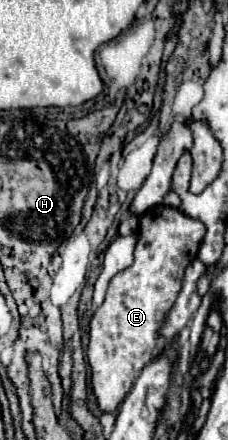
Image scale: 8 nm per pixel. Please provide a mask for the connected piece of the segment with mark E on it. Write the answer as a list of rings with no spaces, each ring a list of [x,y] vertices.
[[[158,205],[142,215],[134,263],[110,281],[106,299],[90,321],[86,357],[92,369],[92,389],[102,411],[114,411],[122,403],[142,367],[152,359],[158,331],[174,307],[184,269],[196,259],[204,235],[206,227],[176,207]]]

